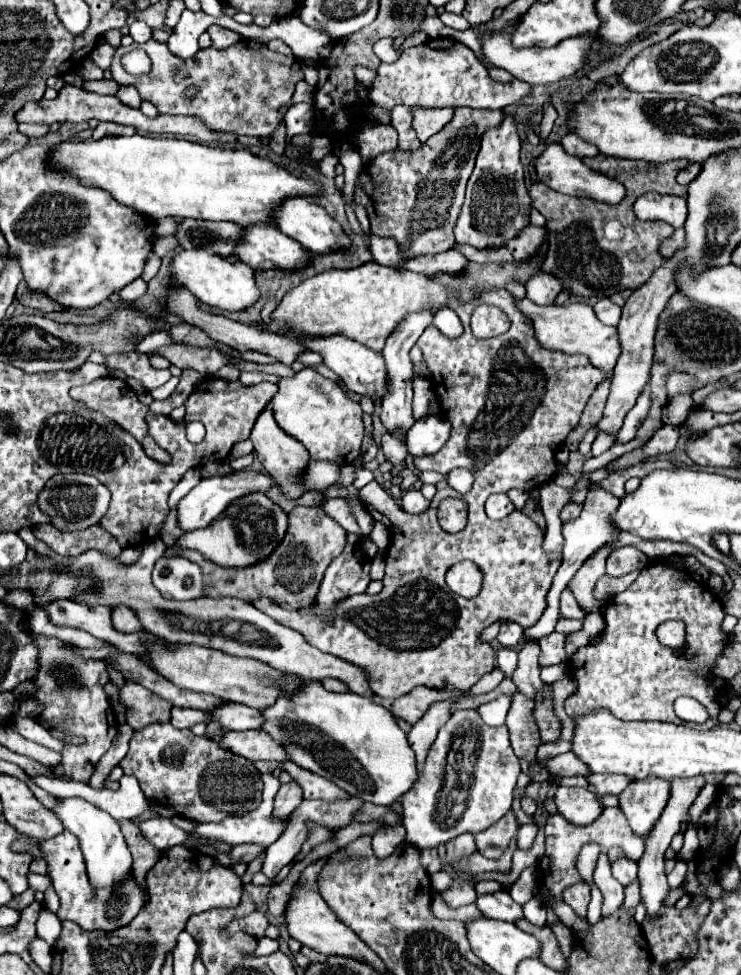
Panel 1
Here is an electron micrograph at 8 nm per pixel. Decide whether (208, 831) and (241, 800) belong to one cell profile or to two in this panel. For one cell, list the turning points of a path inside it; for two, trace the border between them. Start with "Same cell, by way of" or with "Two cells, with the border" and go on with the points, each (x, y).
Two cells, with the border (198, 823), (218, 823), (230, 816), (243, 816), (258, 808), (262, 803), (262, 792), (264, 789), (264, 781), (261, 775)

